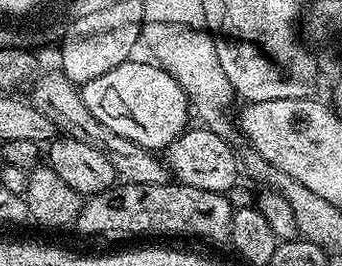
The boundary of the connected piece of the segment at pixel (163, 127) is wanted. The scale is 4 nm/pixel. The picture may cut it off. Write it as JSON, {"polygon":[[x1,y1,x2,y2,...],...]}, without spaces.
{"polygon":[[127,59,115,66,115,70,107,70,107,74,99,74,99,78,80,85,83,106,87,106,103,126,115,130,115,134,144,148,164,150,190,127,189,95,164,68,153,62,144,64,137,59]]}

